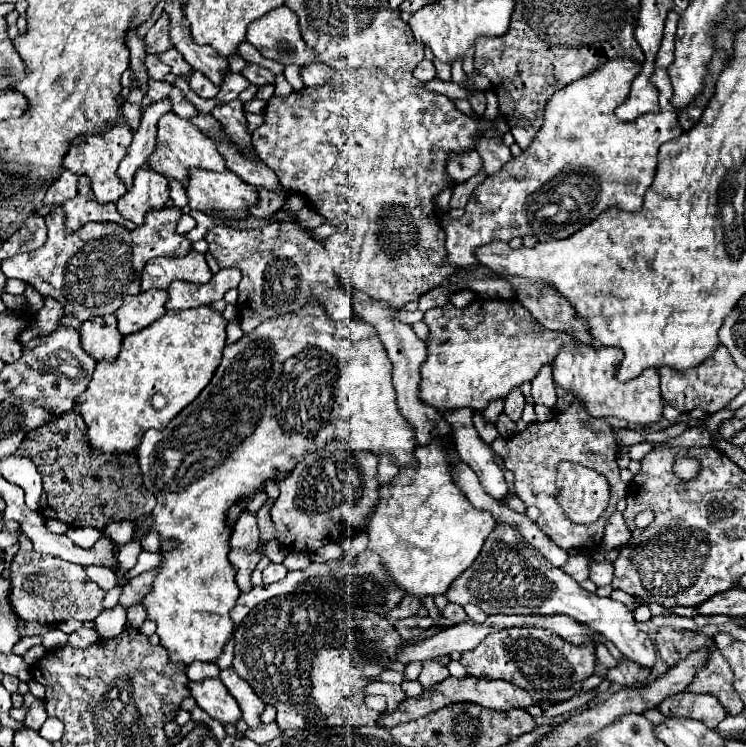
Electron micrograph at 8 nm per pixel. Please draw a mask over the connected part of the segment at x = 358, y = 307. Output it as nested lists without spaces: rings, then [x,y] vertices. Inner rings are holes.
[[[353,294],[351,302],[355,308],[355,314],[377,328],[379,338],[381,338],[381,342],[389,354],[389,360],[393,362],[393,386],[397,390],[399,412],[415,428],[415,442],[419,446],[431,442],[433,438],[437,438],[437,440],[443,438],[443,442],[447,442],[451,426],[447,426],[447,422],[441,418],[441,414],[433,406],[427,406],[419,398],[419,380],[421,380],[419,366],[427,358],[427,344],[415,336],[415,332],[409,324],[403,324],[403,322],[393,318],[395,310],[387,310],[387,306],[375,306],[375,302],[371,302],[371,298],[367,298],[367,294]]]

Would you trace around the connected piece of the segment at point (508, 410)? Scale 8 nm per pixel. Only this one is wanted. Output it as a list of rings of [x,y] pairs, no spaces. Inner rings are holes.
[[[519,388],[511,390],[511,394],[505,398],[505,414],[511,420],[519,420],[521,412],[523,412],[523,406],[525,406],[525,398],[523,398],[521,390]]]

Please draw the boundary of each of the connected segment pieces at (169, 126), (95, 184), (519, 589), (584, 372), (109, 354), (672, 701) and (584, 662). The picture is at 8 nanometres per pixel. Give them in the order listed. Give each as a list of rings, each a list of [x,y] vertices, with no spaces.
[[[165,114],[159,120],[159,134],[157,134],[157,148],[155,154],[149,158],[149,166],[153,166],[155,172],[163,174],[169,180],[177,180],[181,184],[189,182],[189,168],[205,168],[213,172],[225,172],[225,158],[219,154],[215,144],[199,132],[199,128],[175,114]]]
[[[125,122],[115,124],[109,130],[99,132],[99,134],[79,136],[71,142],[71,148],[63,160],[63,166],[69,168],[71,172],[75,172],[77,176],[87,174],[91,178],[91,188],[93,188],[97,202],[117,202],[125,194],[125,184],[121,182],[117,168],[119,168],[119,162],[123,160],[131,140],[133,140],[133,130]]]
[[[497,526],[489,538],[485,540],[475,562],[457,578],[455,586],[445,594],[449,602],[465,606],[475,604],[485,614],[567,614],[591,630],[603,634],[611,640],[625,658],[645,666],[655,666],[655,646],[649,636],[637,628],[633,620],[633,612],[629,612],[621,602],[611,598],[599,598],[597,594],[585,592],[571,576],[567,576],[561,568],[543,562],[531,546],[527,546],[515,530],[507,530],[507,526]]]
[[[565,346],[553,362],[553,380],[557,386],[569,390],[575,400],[579,400],[587,414],[593,418],[615,416],[633,424],[651,424],[657,422],[663,414],[665,402],[659,392],[659,372],[647,370],[635,378],[635,382],[621,384],[615,374],[619,362],[623,360],[623,352],[619,348],[605,348],[605,346]]]
[[[107,314],[107,316],[97,316],[93,320],[83,322],[81,326],[81,342],[83,348],[93,354],[93,358],[99,360],[113,360],[123,342],[123,334],[117,328],[117,316]]]
[[[679,692],[671,698],[665,698],[657,710],[667,716],[683,716],[683,718],[695,718],[705,722],[709,728],[717,728],[717,724],[725,718],[725,710],[719,704],[719,700],[711,694],[691,694],[691,692]]]
[[[503,630],[499,634],[489,634],[477,648],[461,654],[461,664],[471,676],[507,680],[525,688],[537,702],[557,704],[575,696],[581,682],[593,674],[595,666],[595,650],[591,650],[591,646],[571,646],[569,642],[563,642],[563,650],[557,650],[559,644],[559,636],[551,636],[549,632],[533,630],[531,634],[519,630],[509,634]]]

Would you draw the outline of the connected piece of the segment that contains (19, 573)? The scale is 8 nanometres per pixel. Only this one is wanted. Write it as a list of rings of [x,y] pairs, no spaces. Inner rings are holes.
[[[19,550],[11,562],[11,590],[9,602],[15,616],[21,622],[41,622],[41,624],[61,624],[65,620],[93,620],[101,612],[101,602],[105,590],[97,586],[85,572],[83,566],[65,562],[57,556],[39,554],[35,550]]]

